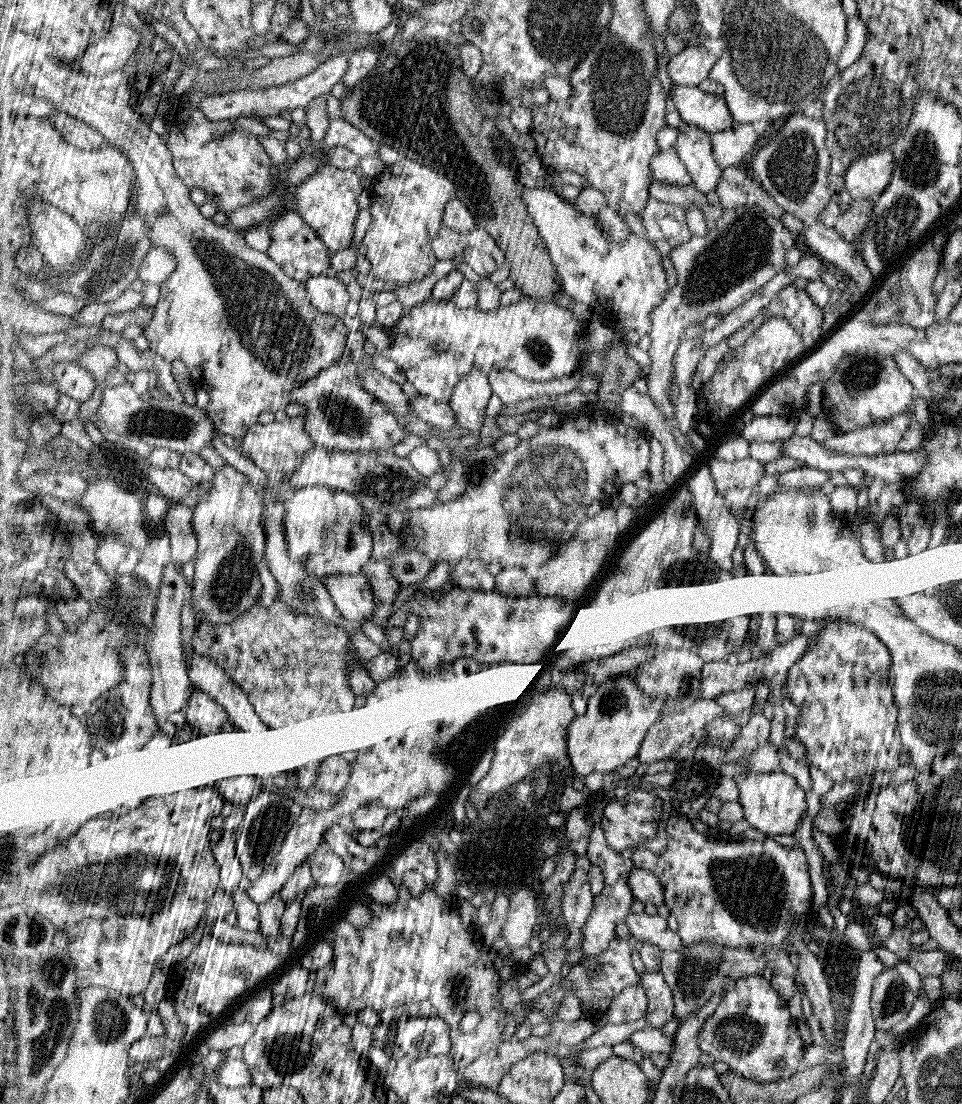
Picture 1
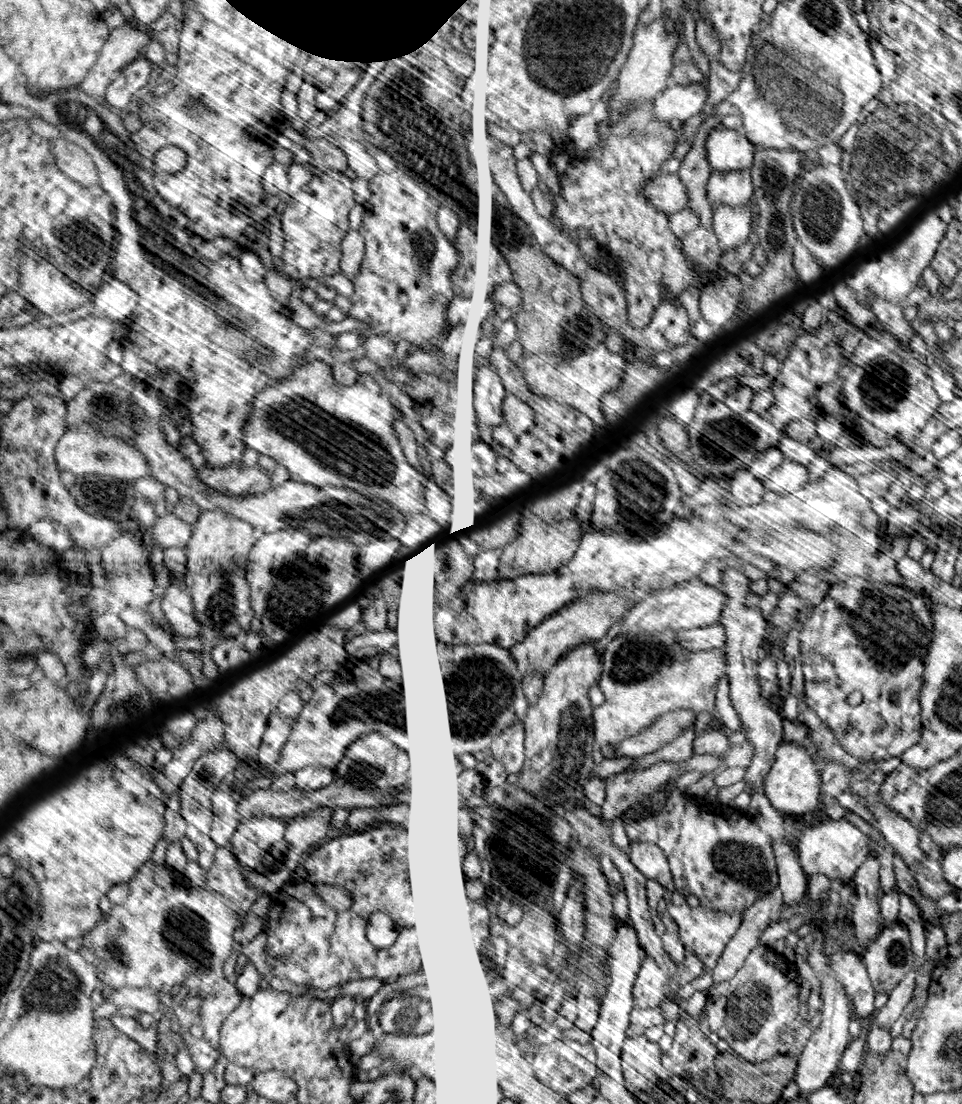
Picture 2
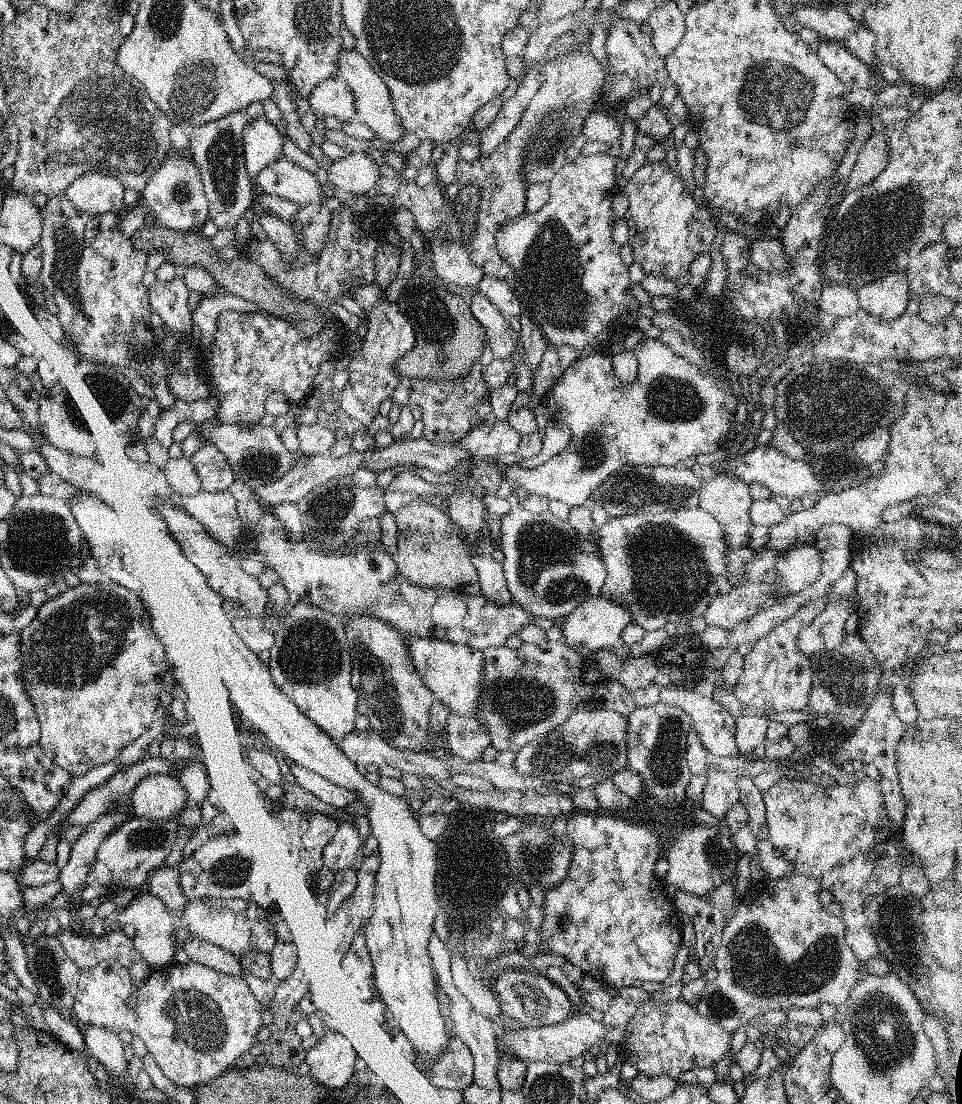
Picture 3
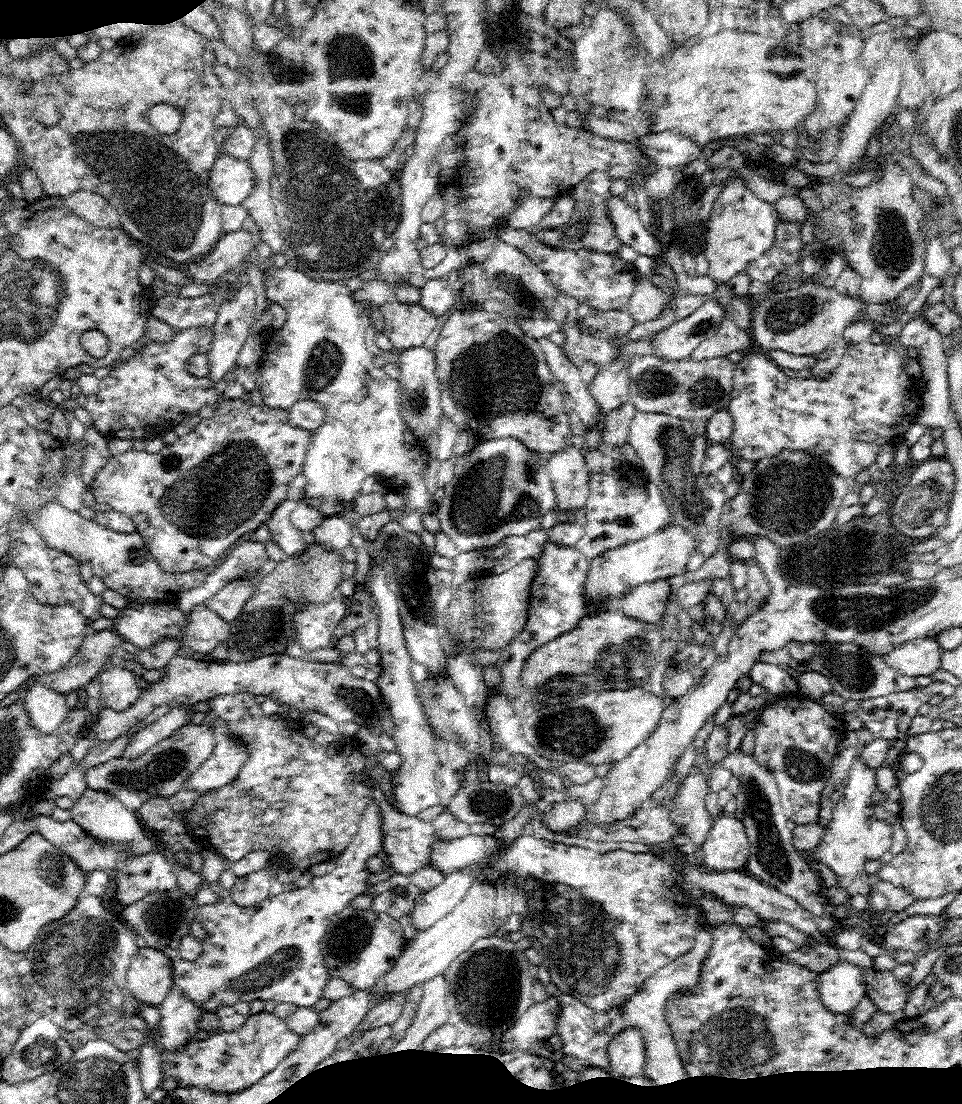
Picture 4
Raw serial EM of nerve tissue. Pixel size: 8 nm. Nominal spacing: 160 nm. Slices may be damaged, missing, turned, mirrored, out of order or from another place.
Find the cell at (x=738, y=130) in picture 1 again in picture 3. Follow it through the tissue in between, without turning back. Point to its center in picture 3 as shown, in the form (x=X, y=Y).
(x=285, y=179)

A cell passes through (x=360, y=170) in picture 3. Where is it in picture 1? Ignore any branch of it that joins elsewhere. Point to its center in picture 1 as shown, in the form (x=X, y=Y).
(x=665, y=167)

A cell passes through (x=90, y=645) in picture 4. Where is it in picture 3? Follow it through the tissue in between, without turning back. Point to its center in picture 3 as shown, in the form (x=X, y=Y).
(x=373, y=102)

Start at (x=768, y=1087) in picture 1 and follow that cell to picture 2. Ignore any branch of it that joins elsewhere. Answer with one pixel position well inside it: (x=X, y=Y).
(x=761, y=1083)

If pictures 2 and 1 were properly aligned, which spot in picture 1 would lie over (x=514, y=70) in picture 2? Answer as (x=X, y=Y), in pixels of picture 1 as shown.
(x=506, y=54)

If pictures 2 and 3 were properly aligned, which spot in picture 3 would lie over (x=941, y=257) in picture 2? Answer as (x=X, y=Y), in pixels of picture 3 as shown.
(x=34, y=275)

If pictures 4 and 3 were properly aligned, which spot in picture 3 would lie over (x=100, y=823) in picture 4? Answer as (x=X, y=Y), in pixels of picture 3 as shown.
(x=241, y=152)

